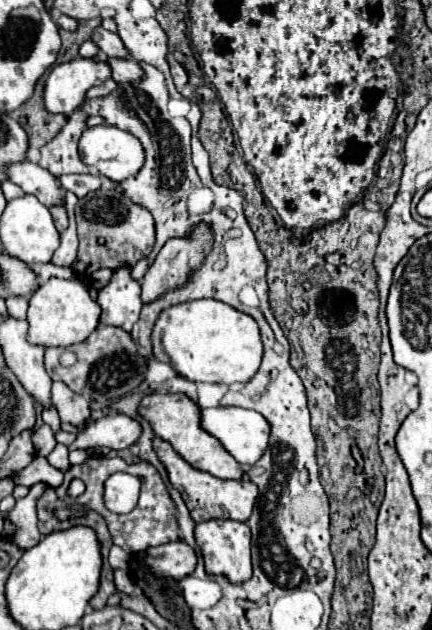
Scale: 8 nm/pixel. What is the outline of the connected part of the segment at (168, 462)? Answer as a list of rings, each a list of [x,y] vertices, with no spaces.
[[[154,437],[154,451],[160,457],[160,461],[164,463],[164,467],[168,469],[172,485],[182,493],[182,497],[192,513],[192,519],[196,523],[210,521],[210,519],[246,521],[252,515],[252,501],[256,501],[256,485],[254,483],[250,483],[250,481],[222,481],[210,473],[198,471],[190,463],[186,463],[168,441],[164,441],[160,437]]]

